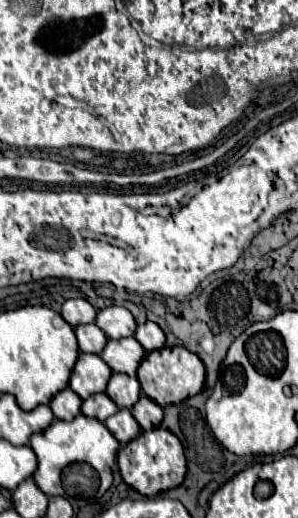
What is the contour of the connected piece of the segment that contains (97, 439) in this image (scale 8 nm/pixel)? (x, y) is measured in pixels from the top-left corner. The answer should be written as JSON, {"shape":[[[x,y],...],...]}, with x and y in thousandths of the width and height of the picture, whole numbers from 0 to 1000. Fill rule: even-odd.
{"shape":[[[258,801],[245,813],[198,813],[191,809],[171,817],[171,824],[158,824],[158,832],[144,832],[144,840],[111,840],[104,867],[117,871],[117,878],[131,886],[131,902],[111,913],[111,925],[151,956],[211,956],[211,936],[205,936],[211,905],[238,894],[285,890],[332,917],[326,959],[339,959],[379,929],[379,898],[393,886],[399,851],[359,832],[359,824],[339,813],[285,805],[285,801]]]}

